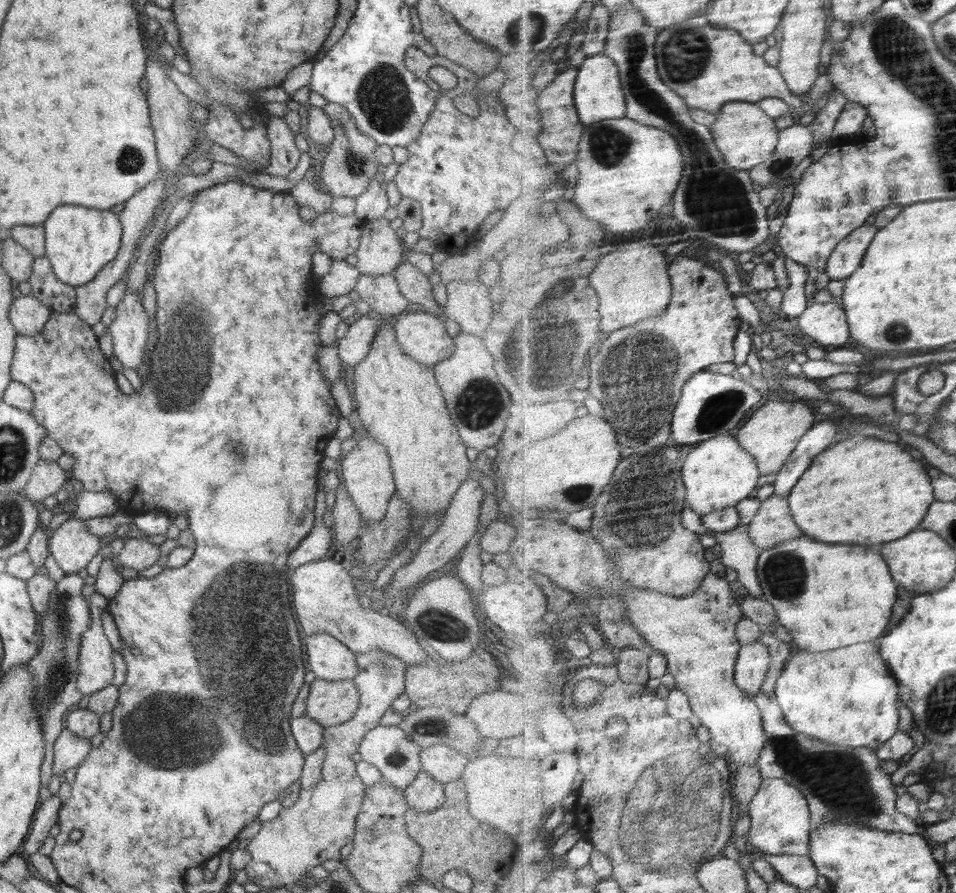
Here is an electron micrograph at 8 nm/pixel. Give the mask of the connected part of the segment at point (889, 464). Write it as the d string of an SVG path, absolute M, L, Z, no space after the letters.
M854 436L818 456L814 468L810 468L798 488L794 488L789 502L796 522L808 536L822 542L858 542L870 546L900 540L922 524L930 506L938 502L932 482L933 477L928 476L926 466L898 444L868 436Z

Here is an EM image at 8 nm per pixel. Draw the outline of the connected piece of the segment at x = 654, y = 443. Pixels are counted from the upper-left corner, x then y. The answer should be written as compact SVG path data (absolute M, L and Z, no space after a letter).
M682 256L670 265L670 274L674 280L674 304L670 306L670 312L658 318L652 316L642 324L610 334L610 338L602 342L600 356L591 359L591 384L588 388L591 394L602 401L608 420L617 429L624 449L638 450L665 445L673 438L674 417L686 383L712 364L732 362L736 358L734 342L738 338L742 319L734 306L734 294L728 290L723 270L714 270L712 263Z

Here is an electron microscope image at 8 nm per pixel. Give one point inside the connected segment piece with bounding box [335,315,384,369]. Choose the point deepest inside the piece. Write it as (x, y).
(352, 348)

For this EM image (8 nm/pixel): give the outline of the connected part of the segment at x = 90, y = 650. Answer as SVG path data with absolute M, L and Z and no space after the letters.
M95 592L90 598L91 624L83 633L78 654L78 684L82 694L89 694L112 685L114 649L105 636L101 616L107 610L108 599Z

